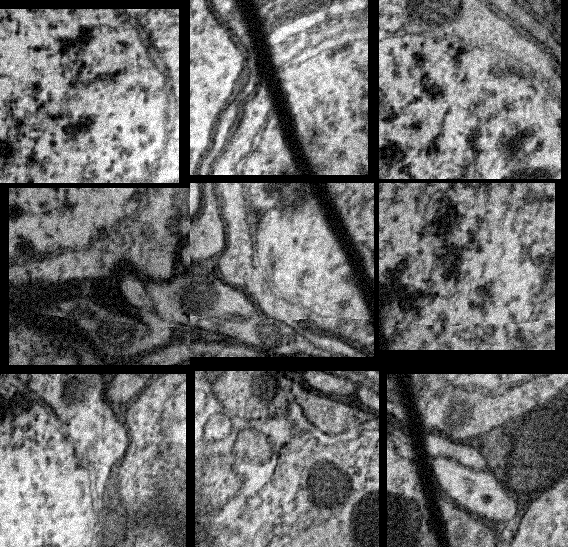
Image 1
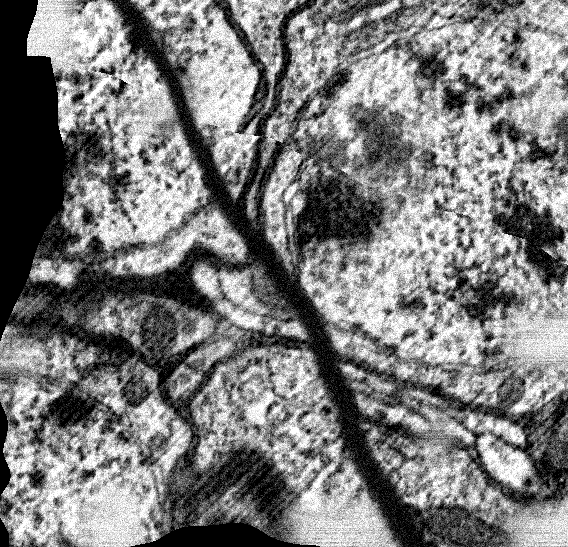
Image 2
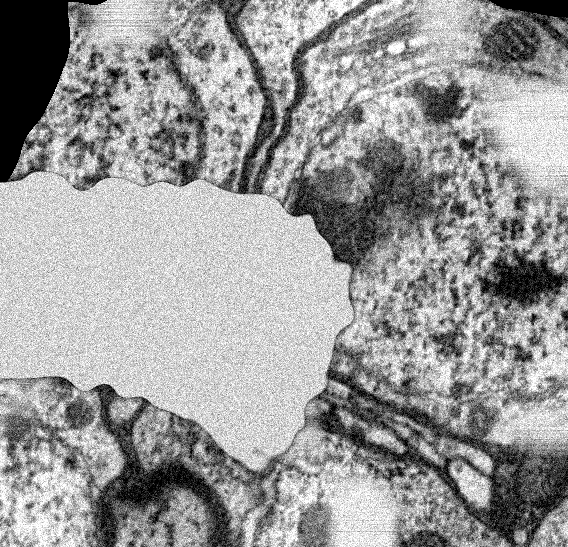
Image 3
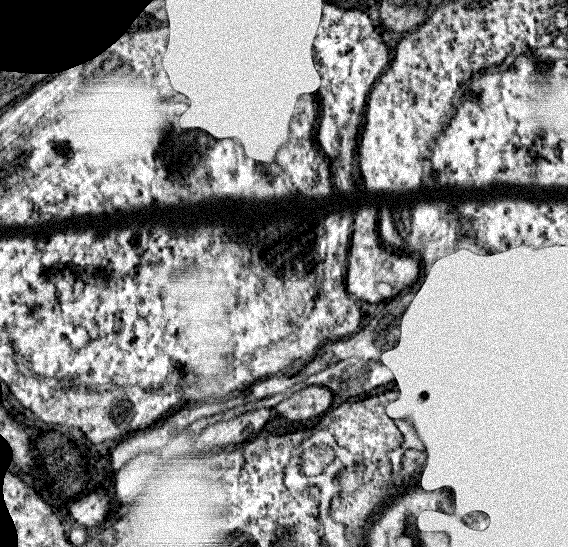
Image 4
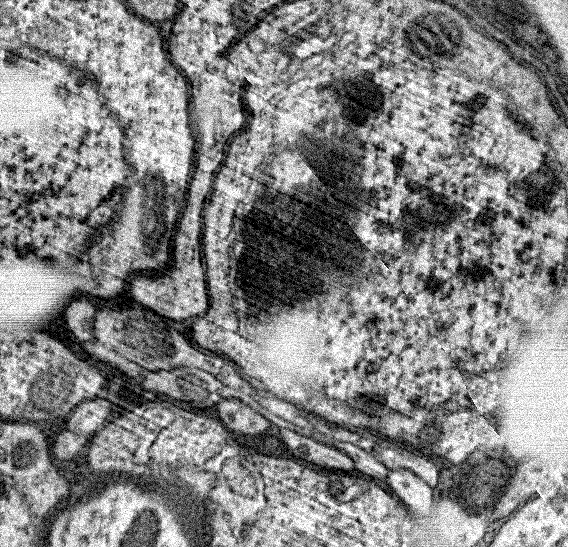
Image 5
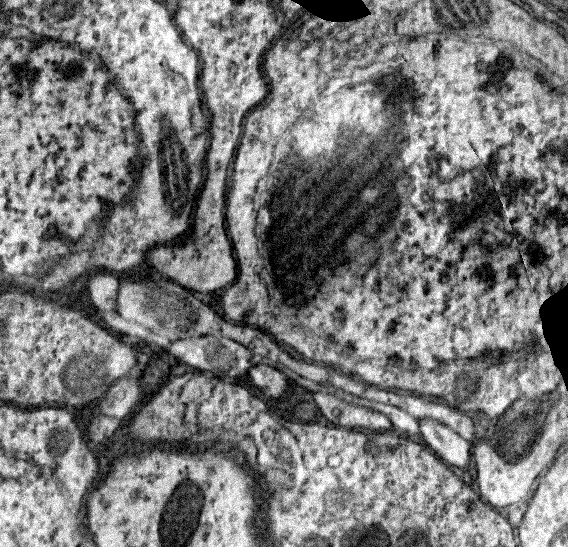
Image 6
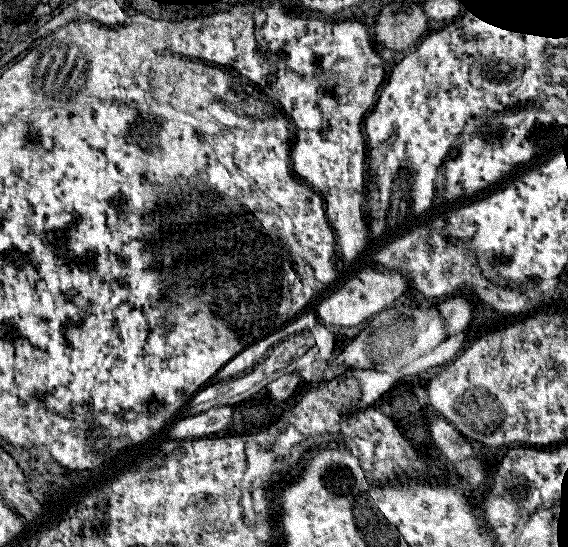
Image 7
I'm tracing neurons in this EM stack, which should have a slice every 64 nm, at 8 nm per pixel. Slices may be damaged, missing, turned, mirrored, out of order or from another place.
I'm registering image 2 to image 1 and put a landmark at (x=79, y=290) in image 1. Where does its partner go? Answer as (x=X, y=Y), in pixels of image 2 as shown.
(x=155, y=291)

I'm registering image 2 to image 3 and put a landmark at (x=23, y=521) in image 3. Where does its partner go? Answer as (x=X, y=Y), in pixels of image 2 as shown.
(x=79, y=507)

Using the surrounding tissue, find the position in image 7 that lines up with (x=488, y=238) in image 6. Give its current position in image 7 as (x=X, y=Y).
(x=64, y=287)

